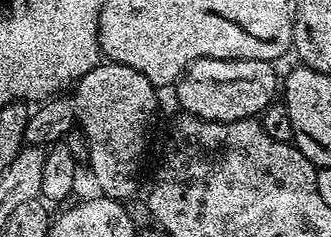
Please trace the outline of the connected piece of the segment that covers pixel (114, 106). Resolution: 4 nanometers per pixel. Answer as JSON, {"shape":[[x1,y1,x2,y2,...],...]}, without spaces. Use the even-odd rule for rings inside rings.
{"shape":[[100,62,66,93,37,105,25,125,23,141,29,145,51,146,78,127,89,142,88,167,99,187,110,198,125,201,136,188,136,178,146,146,146,134,156,110,157,87,143,73,119,62]]}

